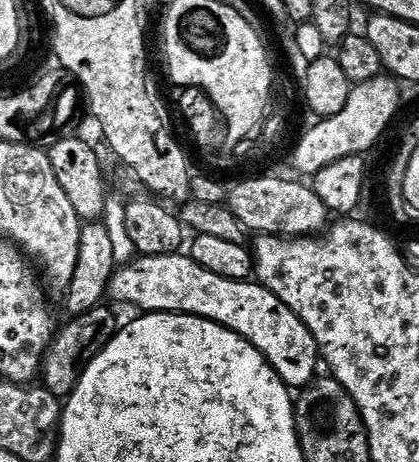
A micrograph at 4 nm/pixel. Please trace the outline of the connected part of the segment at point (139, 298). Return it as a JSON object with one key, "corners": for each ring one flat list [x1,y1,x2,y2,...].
{"corners":[[181,252,166,256,137,257,127,265,121,265,112,276,108,286,107,297,116,302,133,302,140,312,155,312,157,314,189,314,210,320,214,324,226,327,230,332,245,338,272,367,289,388,303,388,317,377,318,347,314,336,302,324,302,320,274,292,270,292,255,280,239,282,226,280,222,276,214,276,214,272,206,272,191,256]]}

